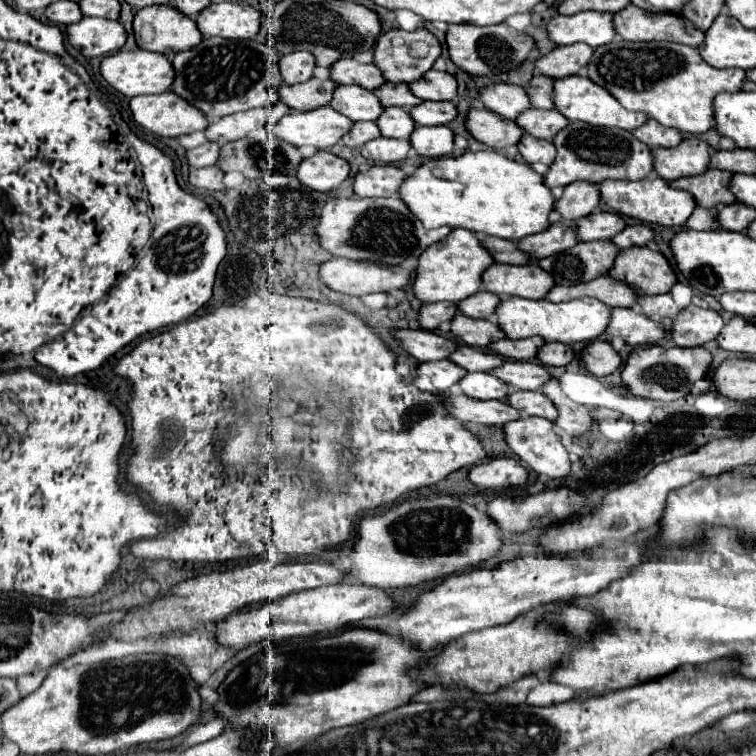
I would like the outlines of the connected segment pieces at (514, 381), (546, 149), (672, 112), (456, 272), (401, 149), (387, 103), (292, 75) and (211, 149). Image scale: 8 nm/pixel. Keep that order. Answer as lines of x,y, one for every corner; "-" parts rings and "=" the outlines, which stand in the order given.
506,361
500,369
492,369
488,373
500,377
500,381
506,381
512,387
528,391
541,390
550,379
548,371
538,361
=
522,135
520,143
518,143
518,151
526,163
540,161
544,165
550,165
556,157
556,149
550,141
538,141
532,135
=
614,37
614,41
600,45
594,49
592,61
586,65
586,75
600,87
608,89
612,97
620,101
620,105
628,111
640,111
648,117
656,119
664,127
674,127
682,133
704,133
708,131
712,121
712,101
722,91
740,91
746,81
746,73
742,69
716,69
702,61
696,47
670,43
670,41
654,41
654,43
632,43
=
452,229
450,235
434,245
430,245
418,259
416,279
412,283
412,293
422,303
438,303
438,301
454,301
480,291
482,273
492,265
492,255
482,247
476,233
466,229
=
378,137
378,139
362,145
360,155
364,159
372,159
372,161
380,161
380,163
396,163
396,161
406,159
408,151
410,151
410,143
406,139
=
384,83
374,93
380,99
382,107
404,107
404,109
410,109
410,107
414,107
410,103
416,103
416,105
420,103
420,99
412,95
412,91
410,91
410,87
406,83
400,83
400,85
=
296,51
296,53
280,57
278,67
280,67
280,75
282,75
284,83
294,85
294,83
308,81
312,77
312,71
314,71
316,63
314,63
314,55
312,53
=
208,141
208,143
204,143
204,145
196,147
196,149
186,151
186,161
188,161
190,167
196,167
196,169
210,167
210,165
214,165
218,161
218,151
220,151
218,145

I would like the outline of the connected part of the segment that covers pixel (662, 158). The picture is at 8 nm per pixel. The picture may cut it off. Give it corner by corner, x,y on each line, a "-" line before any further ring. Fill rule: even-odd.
696,137
682,139
680,145
668,149
652,149
654,171
666,181
674,181
686,175
700,175
708,169
710,151
708,143

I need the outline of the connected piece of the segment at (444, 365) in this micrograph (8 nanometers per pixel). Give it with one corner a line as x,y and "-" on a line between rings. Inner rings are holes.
444,359
444,361
418,363
416,373
428,375
438,391
448,391
452,385
456,385
466,375
466,369
460,369
458,365
452,365
452,361

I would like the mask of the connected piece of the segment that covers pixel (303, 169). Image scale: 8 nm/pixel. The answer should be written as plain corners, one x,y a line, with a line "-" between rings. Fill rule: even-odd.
318,151
314,157
304,159
296,171
296,179
312,191
332,191
350,173
350,165
326,151

